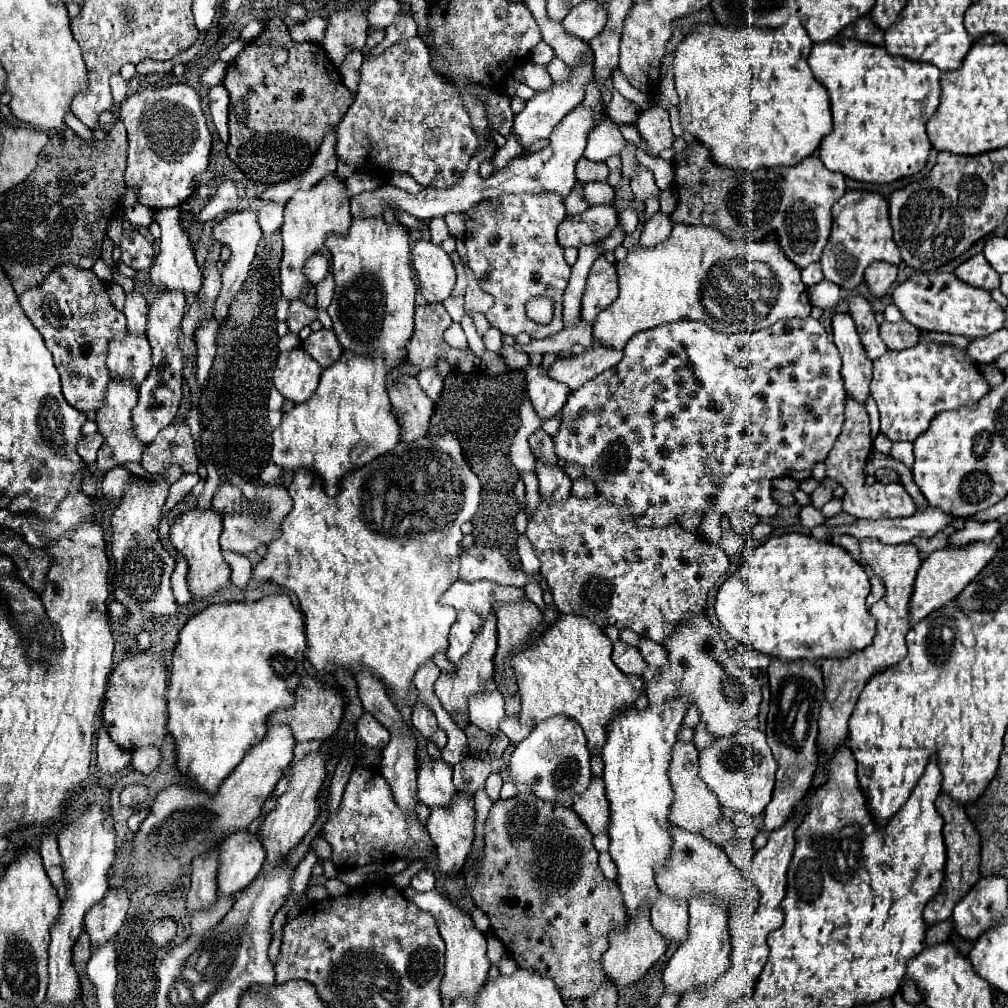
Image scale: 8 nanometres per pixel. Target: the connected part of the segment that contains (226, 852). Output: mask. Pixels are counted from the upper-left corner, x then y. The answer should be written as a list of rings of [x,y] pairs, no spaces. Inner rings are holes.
[[[246,830],[230,834],[220,846],[218,868],[218,892],[236,894],[242,892],[262,870],[266,852],[262,840]]]

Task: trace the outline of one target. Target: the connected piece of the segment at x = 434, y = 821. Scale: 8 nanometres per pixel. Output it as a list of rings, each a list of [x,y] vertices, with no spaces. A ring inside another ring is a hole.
[[[456,792],[450,806],[446,806],[446,808],[432,806],[430,808],[430,818],[426,822],[426,828],[432,836],[434,846],[436,846],[438,868],[444,874],[452,874],[452,872],[462,870],[462,866],[466,862],[466,856],[470,852],[472,840],[474,840],[474,820],[476,820],[476,812],[474,812],[474,796],[472,794]]]

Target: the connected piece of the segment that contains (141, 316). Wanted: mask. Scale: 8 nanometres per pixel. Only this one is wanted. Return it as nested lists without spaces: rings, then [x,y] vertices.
[[[130,292],[126,294],[124,310],[126,320],[128,320],[128,330],[132,334],[144,334],[146,332],[146,312],[148,312],[148,302],[142,294]]]

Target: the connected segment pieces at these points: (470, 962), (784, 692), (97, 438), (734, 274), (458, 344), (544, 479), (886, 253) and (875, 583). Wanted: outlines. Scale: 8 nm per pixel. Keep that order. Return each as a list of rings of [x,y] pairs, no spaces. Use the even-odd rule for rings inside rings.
[[[408,886],[406,890],[403,890],[403,894],[418,908],[422,908],[424,912],[430,912],[434,916],[440,936],[446,942],[446,972],[444,972],[444,978],[440,984],[442,996],[448,1000],[456,1000],[458,996],[474,998],[474,994],[486,982],[488,968],[490,968],[490,960],[486,956],[486,936],[474,926],[470,914],[462,914],[462,910],[458,910],[458,906],[454,906],[454,902],[450,902],[450,898],[446,898],[436,888],[429,892],[414,893],[414,896],[410,896]]]
[[[772,658],[768,666],[770,676],[770,712],[766,722],[766,736],[772,748],[774,760],[778,762],[776,786],[770,804],[764,810],[764,830],[770,834],[784,826],[790,818],[794,804],[802,798],[802,792],[810,786],[810,778],[816,766],[816,738],[818,738],[818,712],[824,698],[824,684],[820,668],[810,660],[782,662]]]
[[[94,432],[90,436],[82,436],[82,440],[78,442],[78,456],[82,458],[82,462],[86,466],[96,464],[96,452],[102,446],[102,442],[104,442],[104,438],[98,432]]]
[[[674,224],[666,242],[644,248],[634,246],[628,250],[624,262],[616,262],[616,272],[620,280],[620,298],[602,310],[594,322],[594,338],[604,344],[622,350],[624,344],[640,330],[650,330],[666,322],[676,320],[700,320],[718,332],[756,332],[776,324],[782,318],[806,318],[810,316],[810,298],[804,282],[800,280],[798,266],[792,266],[786,254],[782,254],[782,246],[778,246],[778,238],[772,234],[762,242],[740,244],[732,238],[720,234],[718,228],[706,226],[686,226]],[[752,264],[766,264],[772,272],[768,276],[758,276],[752,272]]]
[[[452,324],[452,326],[444,332],[444,340],[446,340],[452,348],[458,348],[458,350],[468,348],[468,344],[466,344],[466,334],[464,334],[464,330],[462,330],[460,324]]]
[[[536,458],[536,474],[540,482],[540,494],[550,500],[564,500],[570,494],[572,480],[560,466],[548,466],[544,460]]]
[[[848,190],[832,210],[832,234],[820,258],[824,278],[846,290],[854,290],[862,282],[868,264],[874,260],[900,262],[900,252],[890,230],[888,202],[880,192]]]
[[[872,576],[870,578],[870,584],[872,584],[872,590],[870,590],[870,596],[866,598],[866,606],[868,608],[884,596],[884,584],[882,584],[882,580],[878,576]]]

